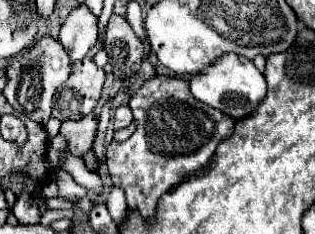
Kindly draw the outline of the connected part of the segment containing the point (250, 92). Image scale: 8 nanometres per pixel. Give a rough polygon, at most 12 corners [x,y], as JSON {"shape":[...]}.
{"shape":[[224,53],[192,75],[198,101],[244,119],[266,81],[250,59]]}

